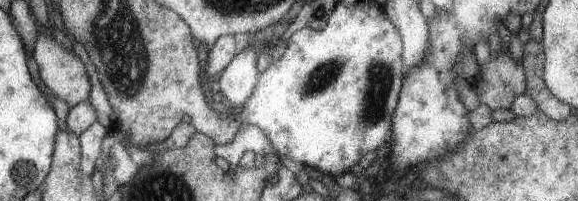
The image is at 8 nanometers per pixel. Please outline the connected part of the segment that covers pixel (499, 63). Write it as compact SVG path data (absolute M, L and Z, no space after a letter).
M504 48L498 56L491 55L491 58L488 65L483 68L480 67L480 73L475 80L475 83L484 81L482 91L477 91L477 87L474 87L474 89L479 96L480 103L486 103L492 111L497 109L511 109L514 100L524 94L528 87L525 80L524 63L514 61L509 51Z

